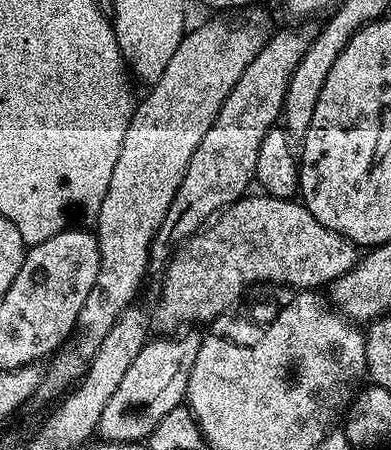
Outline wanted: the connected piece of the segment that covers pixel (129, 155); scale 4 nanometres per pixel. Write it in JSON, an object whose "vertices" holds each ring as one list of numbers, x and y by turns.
{"vertices":[[211,19,199,28,188,30,183,36,181,45,177,45,177,53,169,57,169,65,165,65,165,73,155,83,150,84,144,99,140,98,131,115,129,129,125,129,125,141,121,145,121,154,117,157,117,166,113,169,113,177,109,177,109,189,105,189,105,201,101,201,101,209,97,220,97,238,99,240,99,268,97,281,93,289,89,289,89,297,85,297,85,305,81,305,81,313,77,324,79,340,74,340,75,347,68,346,58,357,50,360,51,368,46,368,43,379,35,391,34,402,47,403,50,399,58,400,72,385,78,384,87,367,93,361,101,341,105,341,105,333,113,329,119,315,136,302,135,294,143,283,147,267,151,263,151,242,155,239,161,221,165,221,165,213,169,213,169,205,173,205,173,197,185,177,185,169,197,149,201,145,201,137,215,123,217,113,229,97,233,85,237,85,237,77,245,73,249,61,257,57,260,49,267,44,269,31,266,31,257,20,251,19,236,29,233,24,223,19]]}

